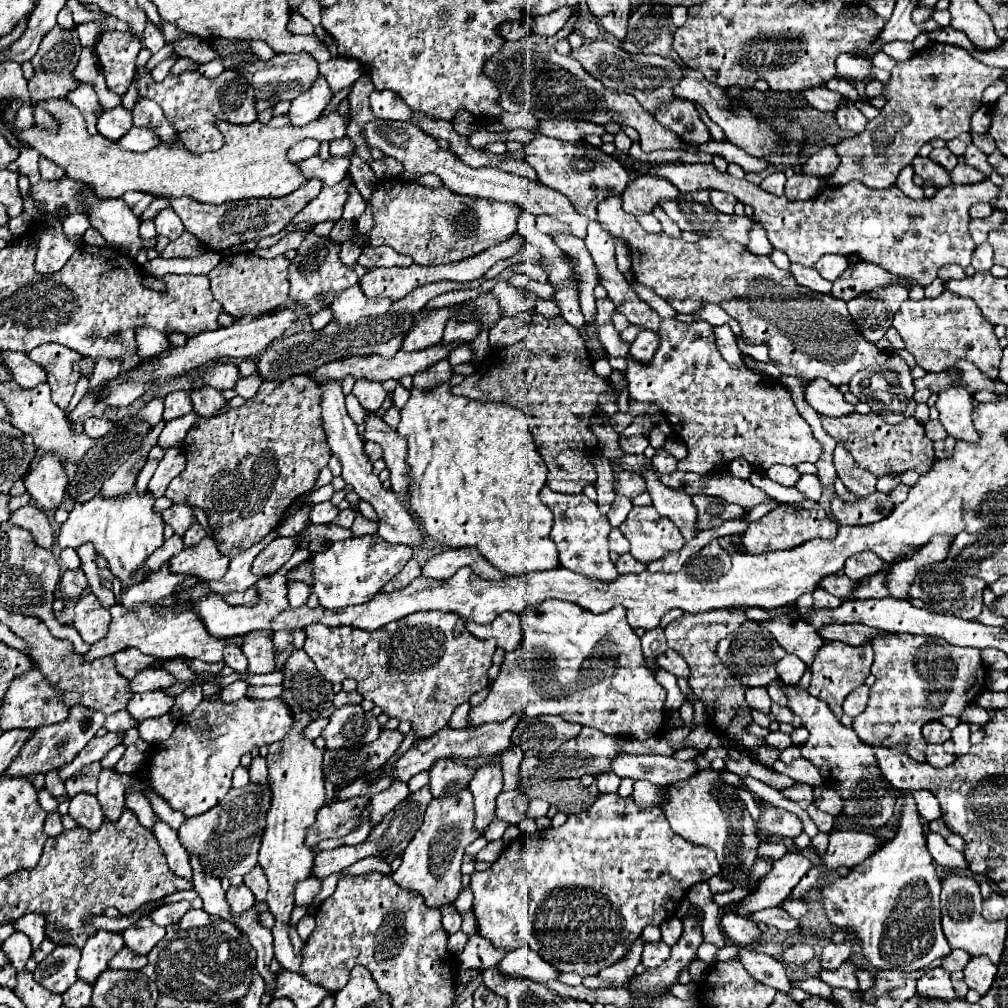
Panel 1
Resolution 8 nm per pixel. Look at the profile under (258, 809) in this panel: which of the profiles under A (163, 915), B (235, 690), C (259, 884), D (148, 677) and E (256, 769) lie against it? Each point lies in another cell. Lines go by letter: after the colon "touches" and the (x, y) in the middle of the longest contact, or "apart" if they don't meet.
A: apart
B: apart
C: touches (249, 870)
D: apart
E: touches (257, 782)

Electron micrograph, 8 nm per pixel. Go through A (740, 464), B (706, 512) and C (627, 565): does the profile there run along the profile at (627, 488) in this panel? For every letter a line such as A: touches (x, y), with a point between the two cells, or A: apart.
A: apart
B: apart
C: apart

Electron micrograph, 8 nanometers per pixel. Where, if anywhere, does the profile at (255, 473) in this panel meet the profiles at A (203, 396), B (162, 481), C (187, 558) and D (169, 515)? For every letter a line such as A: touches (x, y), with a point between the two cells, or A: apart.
A: touches (209, 417)
B: touches (181, 472)
C: touches (219, 550)
D: touches (183, 503)

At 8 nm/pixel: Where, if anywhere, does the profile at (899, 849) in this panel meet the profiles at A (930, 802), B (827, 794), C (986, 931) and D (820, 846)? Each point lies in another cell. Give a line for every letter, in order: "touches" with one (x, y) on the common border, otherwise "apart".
A: touches (916, 807)
B: apart
C: touches (940, 914)
D: apart

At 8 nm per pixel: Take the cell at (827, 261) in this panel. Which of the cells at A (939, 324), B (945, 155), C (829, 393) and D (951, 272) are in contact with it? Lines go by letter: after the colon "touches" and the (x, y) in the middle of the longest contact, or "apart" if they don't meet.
A: apart
B: apart
C: apart
D: apart

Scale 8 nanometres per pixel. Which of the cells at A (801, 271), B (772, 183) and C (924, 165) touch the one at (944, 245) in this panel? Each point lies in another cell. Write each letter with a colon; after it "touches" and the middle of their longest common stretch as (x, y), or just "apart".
A: touches (802, 265)
B: touches (769, 192)
C: touches (945, 186)

